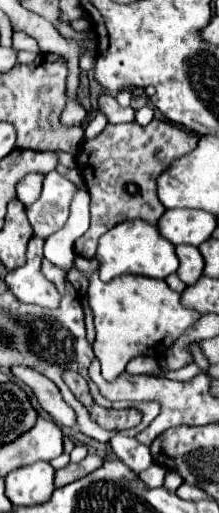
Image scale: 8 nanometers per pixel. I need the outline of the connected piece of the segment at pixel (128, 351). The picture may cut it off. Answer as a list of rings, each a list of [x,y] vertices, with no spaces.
[[[75,258],[75,268],[83,272],[89,280],[89,306],[93,310],[93,322],[97,330],[97,340],[93,350],[101,362],[101,374],[105,380],[115,380],[127,362],[141,356],[149,355],[161,358],[195,322],[201,318],[199,312],[181,304],[177,292],[173,292],[165,280],[143,278],[143,276],[117,276],[115,280],[103,284],[99,280],[99,266],[95,258]]]

